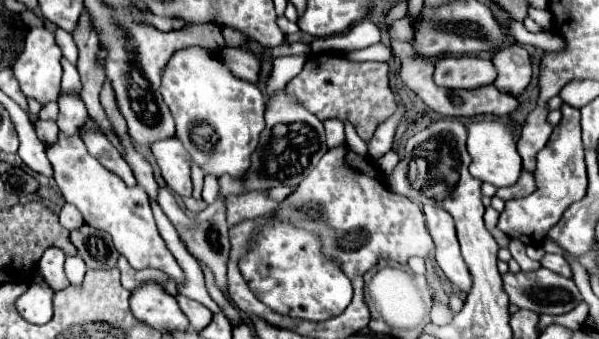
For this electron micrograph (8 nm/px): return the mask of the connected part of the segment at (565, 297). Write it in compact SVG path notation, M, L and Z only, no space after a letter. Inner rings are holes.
M539 268L535 272L519 272L519 274L507 272L503 274L503 288L513 304L539 314L565 314L583 302L583 296L571 278L563 278L547 268Z

